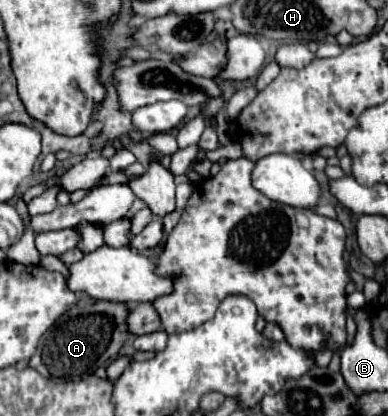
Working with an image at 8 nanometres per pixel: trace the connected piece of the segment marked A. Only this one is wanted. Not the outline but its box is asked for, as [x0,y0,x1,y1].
[30,292,132,380]

